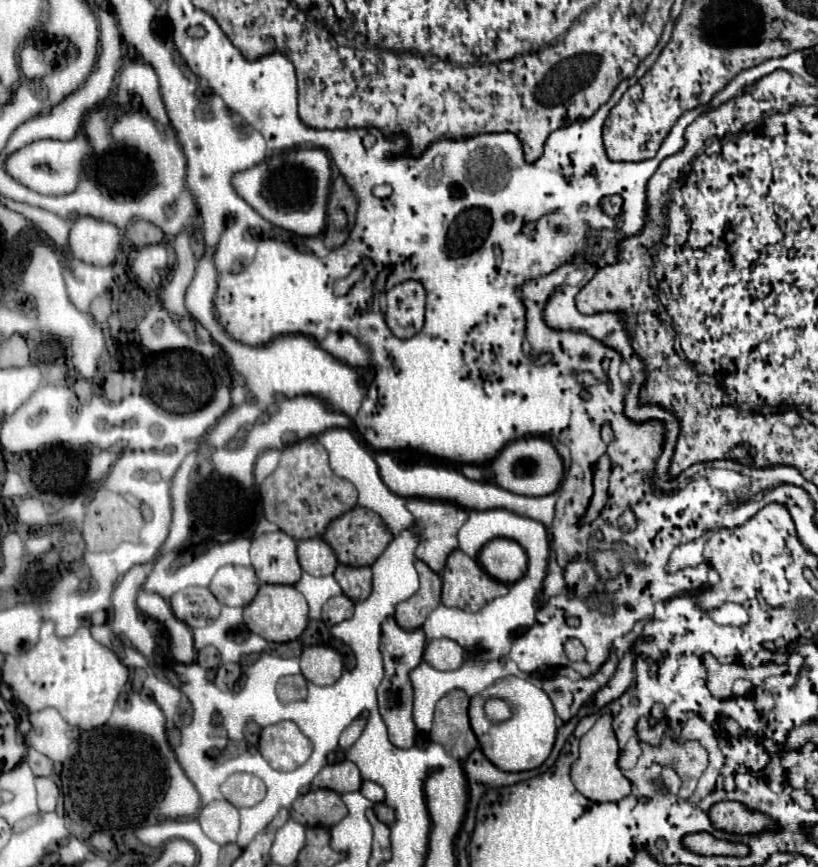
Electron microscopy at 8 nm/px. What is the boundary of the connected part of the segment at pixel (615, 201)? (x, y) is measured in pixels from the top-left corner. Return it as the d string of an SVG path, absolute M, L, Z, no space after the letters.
M607 196L601 202L603 212L607 212L611 218L617 218L623 214L623 198L621 196Z

